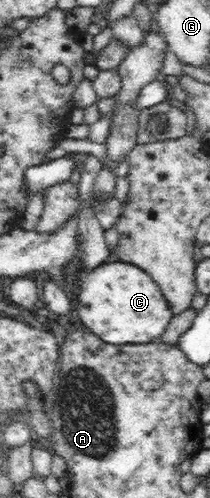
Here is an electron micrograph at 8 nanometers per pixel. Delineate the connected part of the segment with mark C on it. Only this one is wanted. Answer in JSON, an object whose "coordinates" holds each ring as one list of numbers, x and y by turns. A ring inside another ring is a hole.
{"coordinates":[[115,258,96,265,81,278,76,307,81,323,102,341,112,345,150,344,165,332,173,317,169,302,149,273]]}

